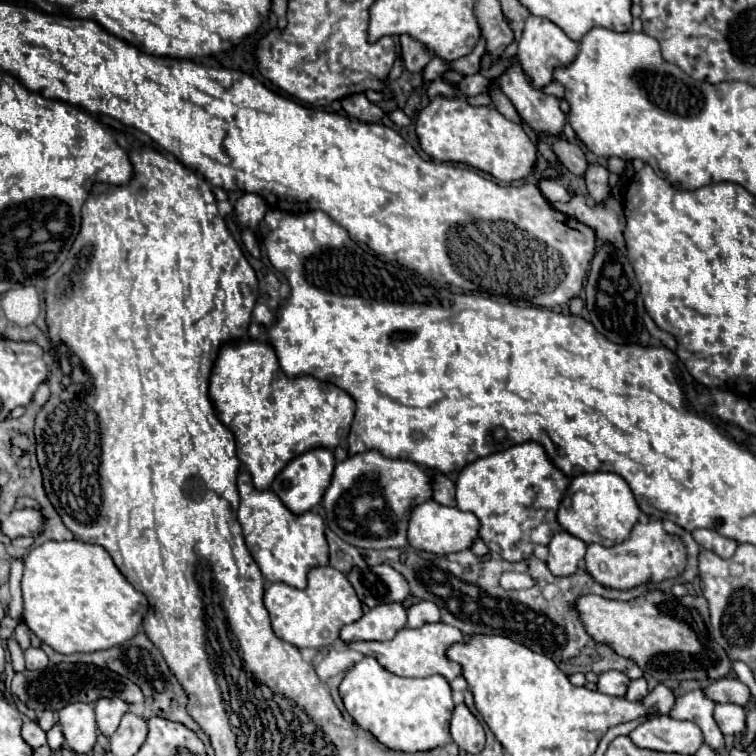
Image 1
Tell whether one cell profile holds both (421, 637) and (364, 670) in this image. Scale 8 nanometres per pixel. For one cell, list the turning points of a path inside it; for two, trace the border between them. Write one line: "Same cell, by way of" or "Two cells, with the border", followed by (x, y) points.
Two cells, with the border (364, 656), (376, 658), (386, 670), (398, 676), (425, 678), (434, 674), (441, 674), (449, 681)

